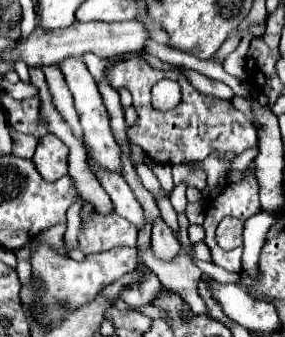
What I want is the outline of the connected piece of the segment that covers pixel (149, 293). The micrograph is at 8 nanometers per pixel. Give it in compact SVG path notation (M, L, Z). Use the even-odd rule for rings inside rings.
M152 273L150 277L146 277L146 281L142 281L142 285L132 285L122 291L120 298L132 309L138 309L150 305L160 293L162 293L162 283Z

